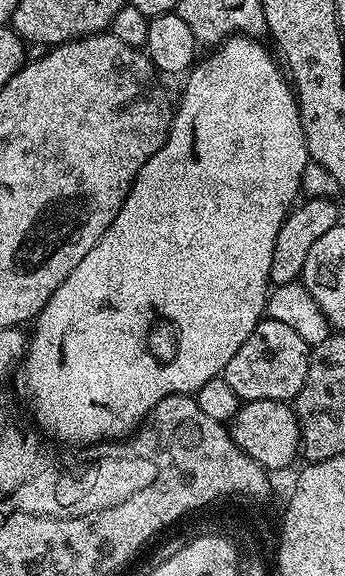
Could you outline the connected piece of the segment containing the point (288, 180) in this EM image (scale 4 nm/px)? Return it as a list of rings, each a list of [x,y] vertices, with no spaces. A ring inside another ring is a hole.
[[[234,35],[220,47],[214,48],[210,57],[202,56],[188,70],[184,78],[185,90],[181,93],[181,106],[176,106],[163,147],[159,147],[159,151],[155,151],[155,155],[151,155],[151,159],[143,163],[111,227],[107,227],[95,247],[91,247],[91,251],[83,255],[79,267],[75,267],[75,271],[67,275],[67,279],[53,292],[51,299],[47,299],[47,303],[32,322],[33,338],[28,338],[27,352],[19,365],[21,374],[17,377],[17,393],[23,400],[29,401],[29,409],[43,432],[50,433],[61,441],[78,441],[78,446],[81,447],[130,436],[163,399],[176,393],[196,394],[197,389],[207,383],[207,379],[222,376],[227,363],[231,363],[231,358],[235,356],[235,351],[239,351],[239,347],[247,343],[247,335],[251,335],[251,331],[255,331],[257,324],[266,316],[271,292],[269,272],[275,235],[279,235],[279,227],[298,200],[303,167],[310,165],[311,158],[305,145],[301,112],[294,90],[286,74],[277,70],[276,63],[260,45],[252,37]]]

